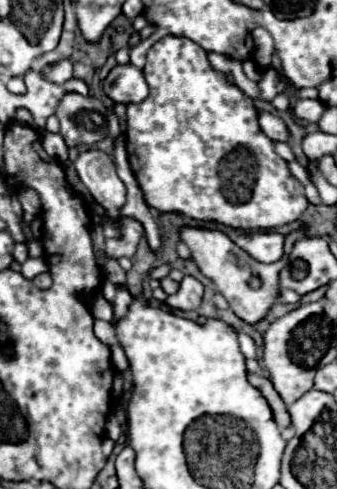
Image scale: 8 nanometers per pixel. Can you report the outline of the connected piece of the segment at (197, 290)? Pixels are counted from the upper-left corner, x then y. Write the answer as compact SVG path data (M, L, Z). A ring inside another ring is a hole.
M184 277L180 281L180 289L176 295L168 295L166 303L172 309L180 309L180 311L192 311L198 309L204 297L204 285L196 279L196 277Z

